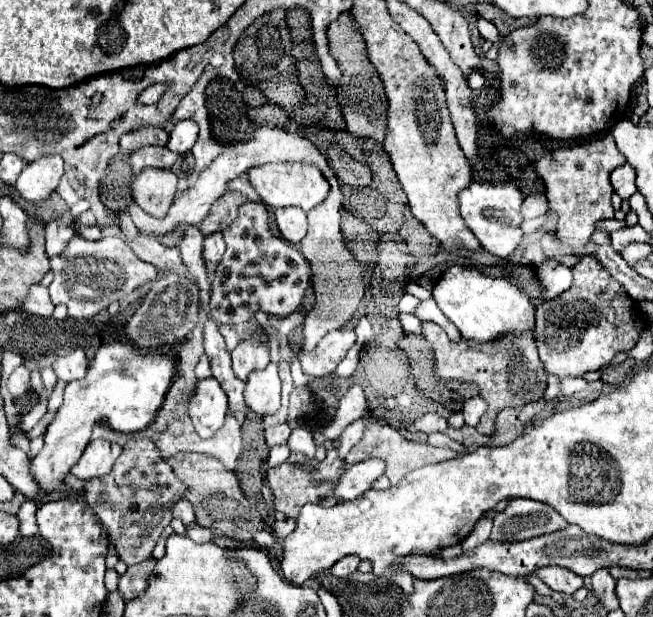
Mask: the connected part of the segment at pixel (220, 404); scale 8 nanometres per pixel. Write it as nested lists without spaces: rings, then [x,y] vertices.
[[[202,378],[196,382],[188,398],[188,416],[202,438],[210,438],[224,422],[228,398],[216,378]]]

